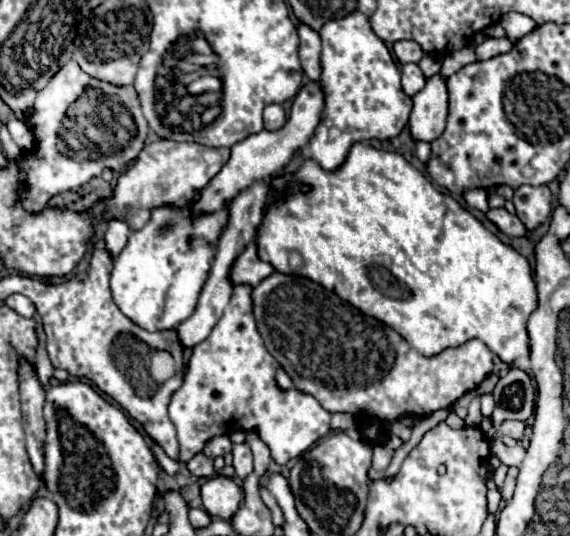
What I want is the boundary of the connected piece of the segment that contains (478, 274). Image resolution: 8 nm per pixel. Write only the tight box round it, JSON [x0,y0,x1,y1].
[258,143,538,365]

